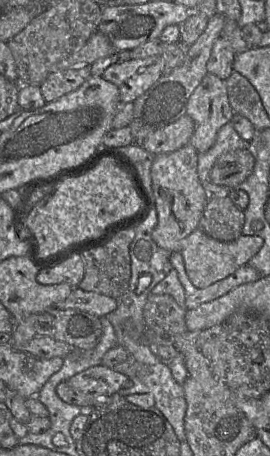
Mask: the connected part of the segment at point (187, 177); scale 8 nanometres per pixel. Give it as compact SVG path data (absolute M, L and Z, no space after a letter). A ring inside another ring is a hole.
M188 143L176 151L154 156L151 177L157 224L152 231L152 239L163 249L181 252L183 240L199 227L210 198L198 176L198 151Z

